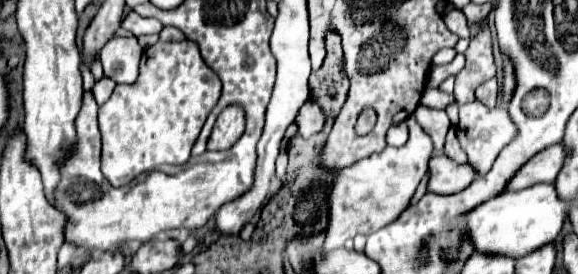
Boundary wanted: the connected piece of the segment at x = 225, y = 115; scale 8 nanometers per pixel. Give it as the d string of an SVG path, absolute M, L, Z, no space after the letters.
M236 105L226 107L212 129L208 139L208 151L226 151L242 137L242 109Z

